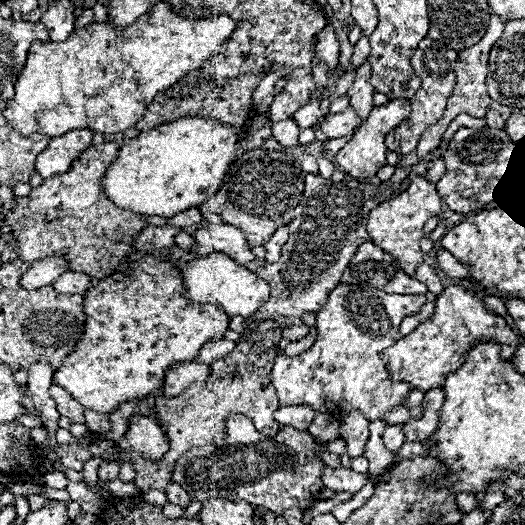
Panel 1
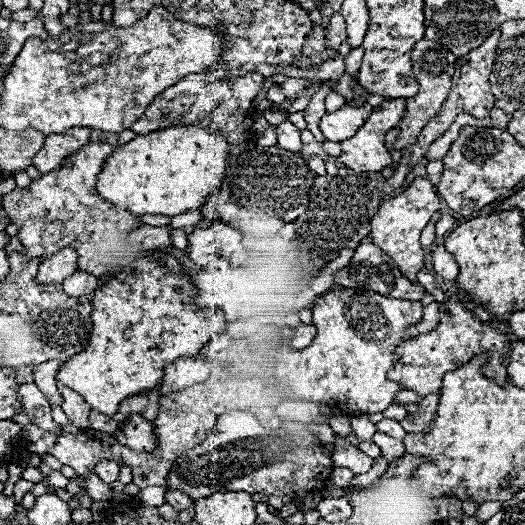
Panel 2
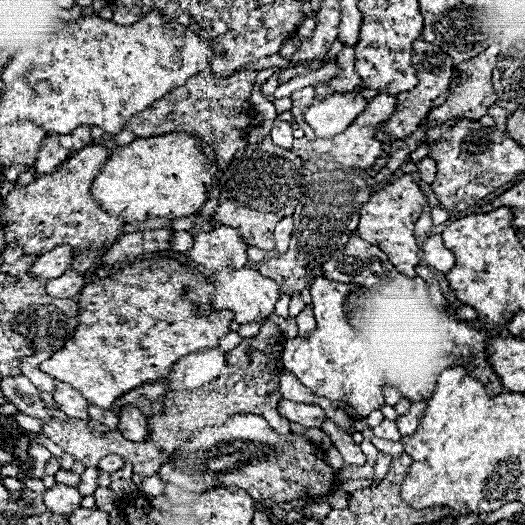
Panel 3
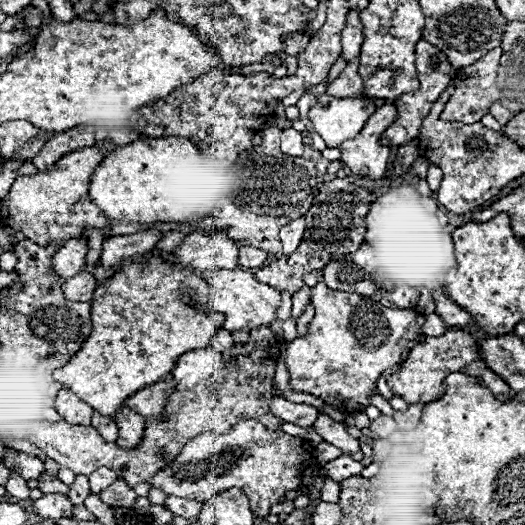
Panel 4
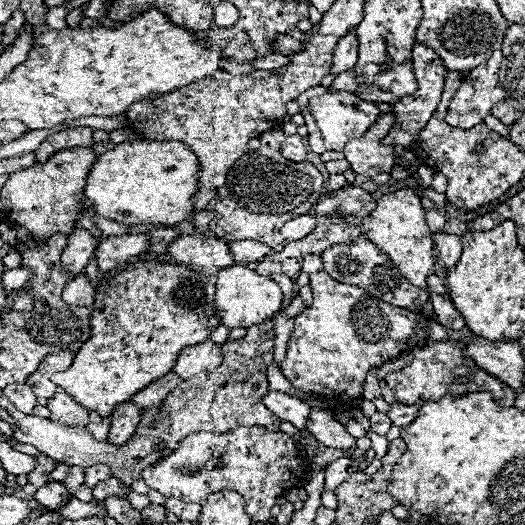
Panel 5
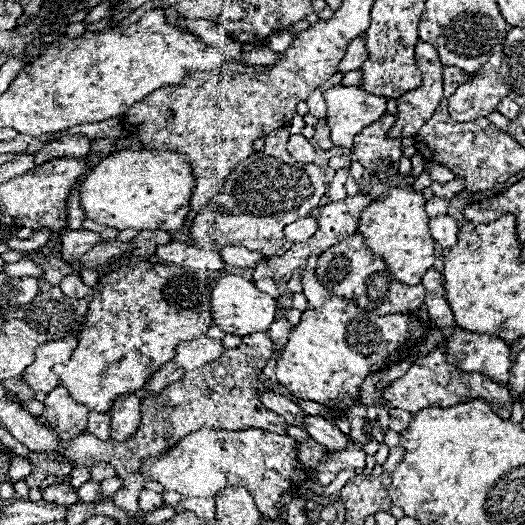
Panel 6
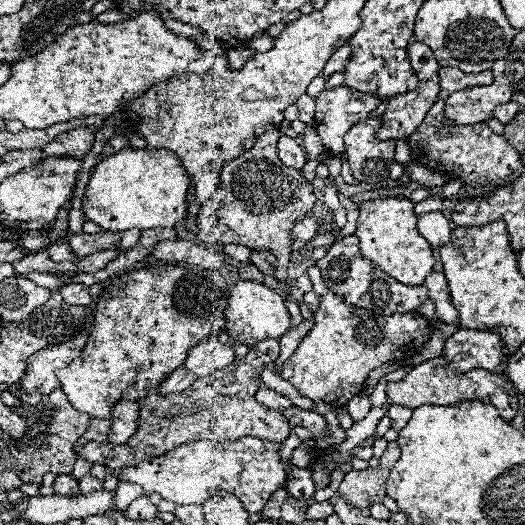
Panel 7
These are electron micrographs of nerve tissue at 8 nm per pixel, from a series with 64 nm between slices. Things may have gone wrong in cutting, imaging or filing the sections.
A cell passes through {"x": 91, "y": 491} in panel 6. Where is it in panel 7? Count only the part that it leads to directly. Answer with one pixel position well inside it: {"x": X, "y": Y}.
{"x": 92, "y": 485}

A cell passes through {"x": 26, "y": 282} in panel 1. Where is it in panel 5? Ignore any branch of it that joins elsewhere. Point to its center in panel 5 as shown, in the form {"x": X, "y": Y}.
{"x": 80, "y": 244}

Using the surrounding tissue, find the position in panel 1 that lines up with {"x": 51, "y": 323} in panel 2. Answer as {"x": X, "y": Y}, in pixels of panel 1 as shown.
{"x": 39, "y": 322}

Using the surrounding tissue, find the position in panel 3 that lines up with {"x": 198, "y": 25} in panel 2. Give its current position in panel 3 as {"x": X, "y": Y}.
{"x": 189, "y": 29}

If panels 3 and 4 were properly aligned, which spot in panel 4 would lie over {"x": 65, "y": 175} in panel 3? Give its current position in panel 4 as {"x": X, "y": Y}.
{"x": 65, "y": 173}

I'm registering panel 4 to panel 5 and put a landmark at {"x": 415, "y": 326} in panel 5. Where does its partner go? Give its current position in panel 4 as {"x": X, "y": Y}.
{"x": 414, "y": 328}

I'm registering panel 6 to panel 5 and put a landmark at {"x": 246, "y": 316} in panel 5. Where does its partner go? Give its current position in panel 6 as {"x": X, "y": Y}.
{"x": 237, "y": 321}

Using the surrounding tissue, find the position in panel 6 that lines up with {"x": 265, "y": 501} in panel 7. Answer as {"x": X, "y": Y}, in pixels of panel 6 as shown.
{"x": 273, "y": 500}

